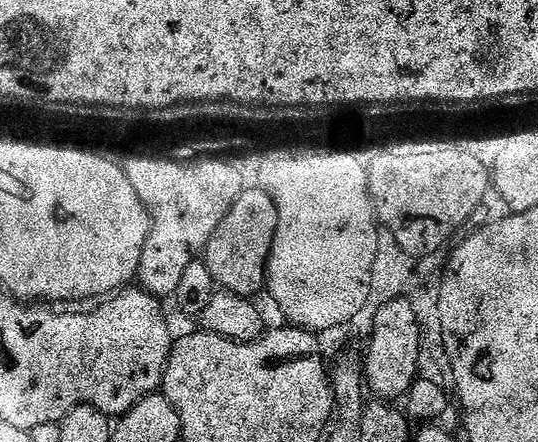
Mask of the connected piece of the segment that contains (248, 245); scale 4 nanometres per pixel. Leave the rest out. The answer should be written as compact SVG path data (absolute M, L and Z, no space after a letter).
M260 187L243 188L204 250L206 266L219 290L254 299L261 289L263 292L267 288L266 263L277 226L274 200Z

